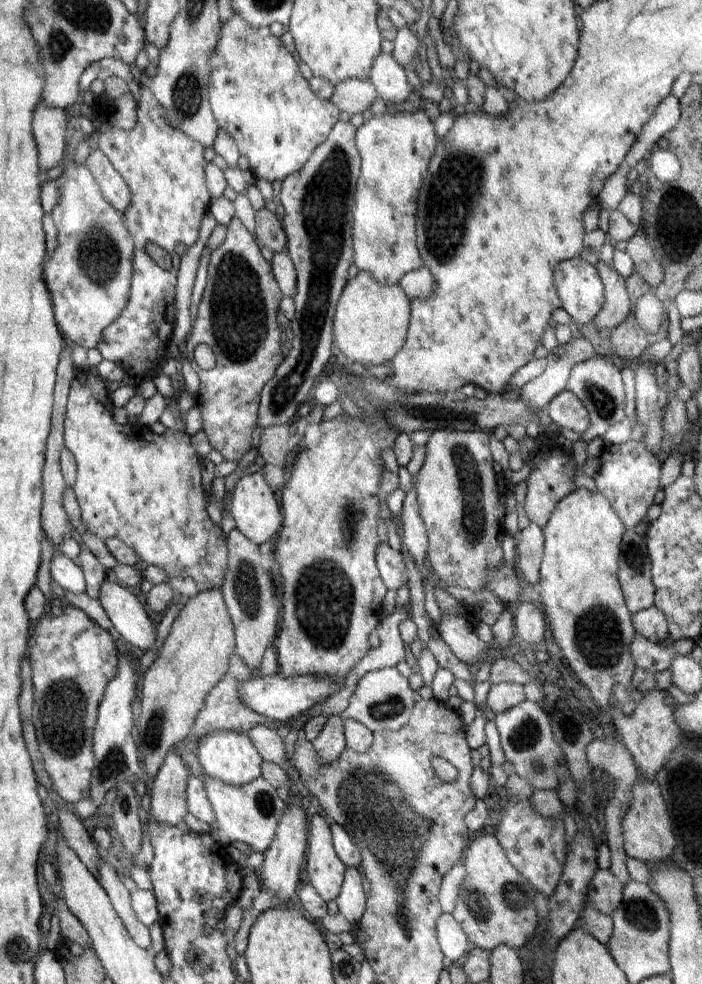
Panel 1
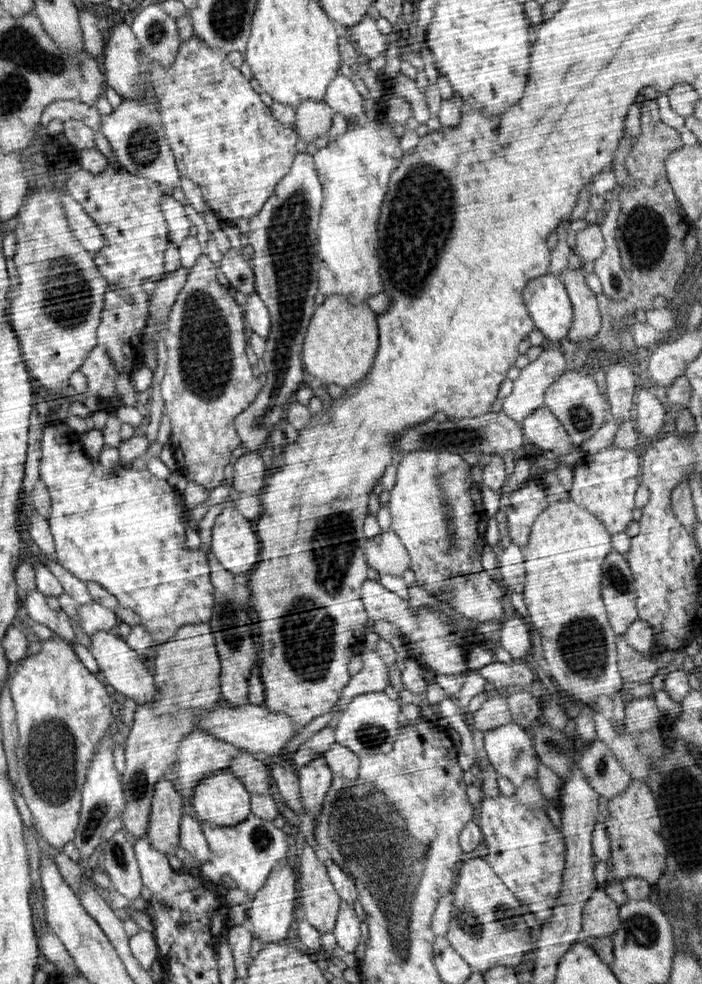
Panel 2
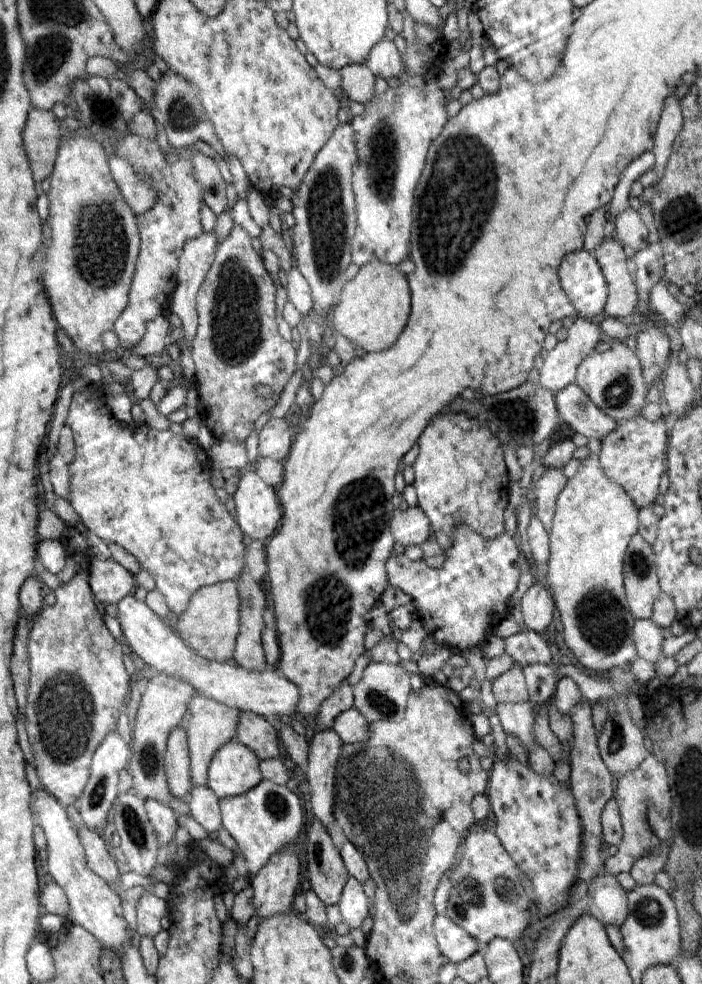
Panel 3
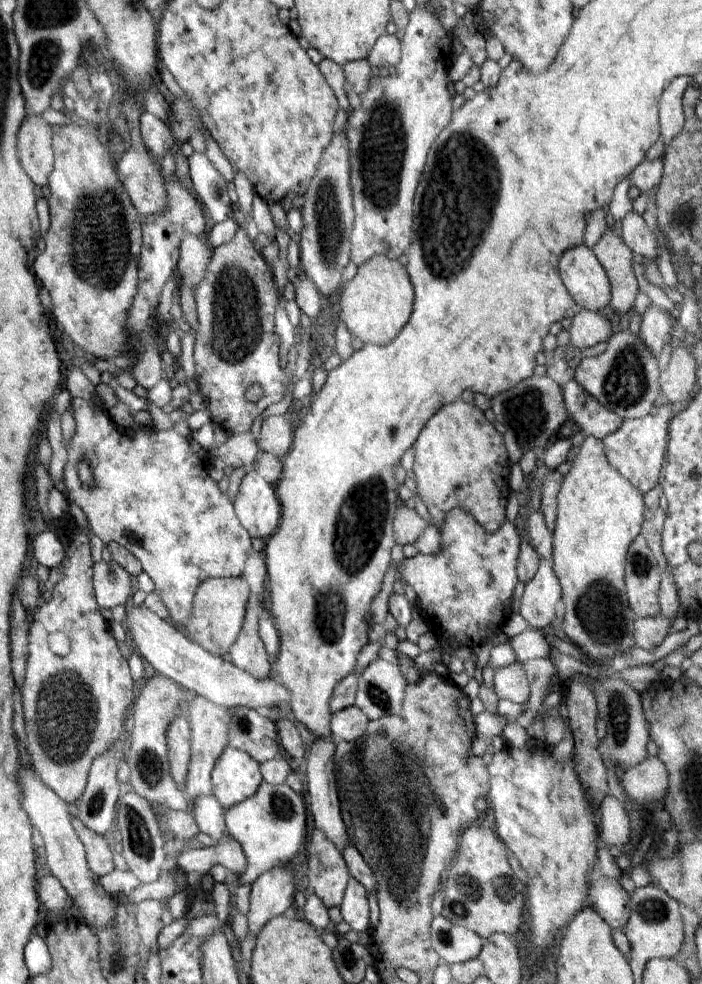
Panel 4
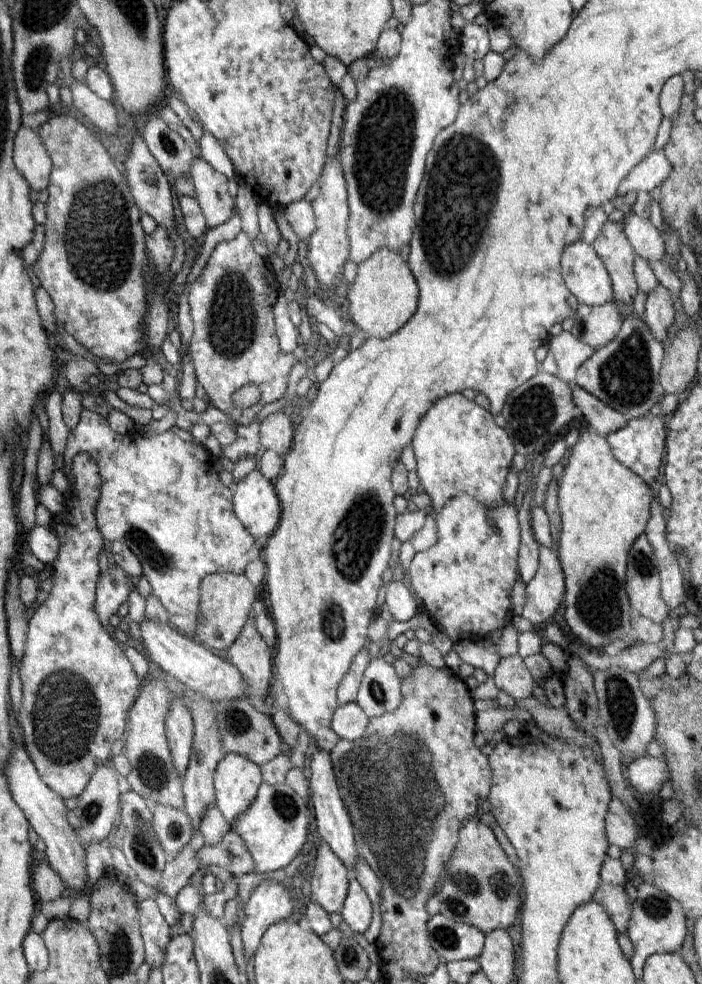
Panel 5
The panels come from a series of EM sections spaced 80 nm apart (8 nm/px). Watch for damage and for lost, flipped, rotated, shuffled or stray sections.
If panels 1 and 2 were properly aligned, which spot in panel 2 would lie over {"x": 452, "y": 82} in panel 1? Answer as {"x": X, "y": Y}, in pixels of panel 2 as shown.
{"x": 410, "y": 108}

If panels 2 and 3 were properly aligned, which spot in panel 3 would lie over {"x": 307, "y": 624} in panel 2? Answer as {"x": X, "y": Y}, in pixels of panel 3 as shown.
{"x": 326, "y": 593}

